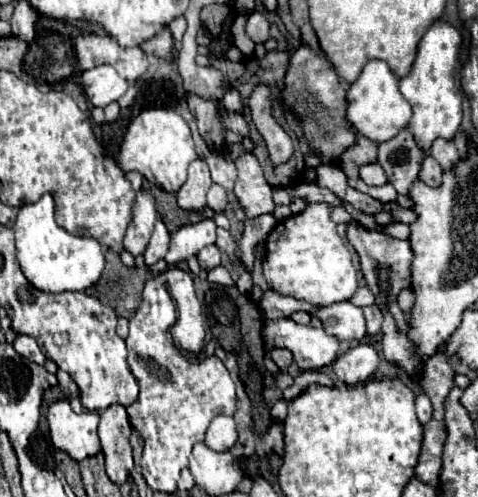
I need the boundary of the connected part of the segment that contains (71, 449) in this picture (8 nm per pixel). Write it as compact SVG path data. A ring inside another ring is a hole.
M57 401L49 407L47 421L55 449L65 451L75 461L83 461L101 451L97 437L99 413L75 413L69 401Z

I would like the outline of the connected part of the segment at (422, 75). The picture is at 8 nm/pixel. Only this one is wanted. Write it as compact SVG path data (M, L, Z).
M435 19L417 47L417 59L413 69L407 77L399 81L401 95L413 107L413 117L409 121L409 131L415 135L415 141L421 149L429 151L431 143L437 137L453 139L459 125L461 125L461 91L455 85L455 69L459 65L459 47L461 47L461 33L457 27L443 19Z

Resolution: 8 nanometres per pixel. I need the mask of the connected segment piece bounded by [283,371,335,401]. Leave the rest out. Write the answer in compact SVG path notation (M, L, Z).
M305 371L305 373L301 373L299 377L295 377L295 383L293 383L289 389L285 389L283 395L285 395L287 401L289 401L289 399L295 399L295 397L299 397L309 385L335 387L335 383L333 383L333 379L331 379L329 375L325 375L325 373L321 373L321 371Z

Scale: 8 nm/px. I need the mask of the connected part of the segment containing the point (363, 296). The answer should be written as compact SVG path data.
M359 287L357 293L351 297L351 303L357 305L357 307L365 307L365 305L373 305L373 303L375 303L375 297L373 297L371 289L367 289L367 287Z

